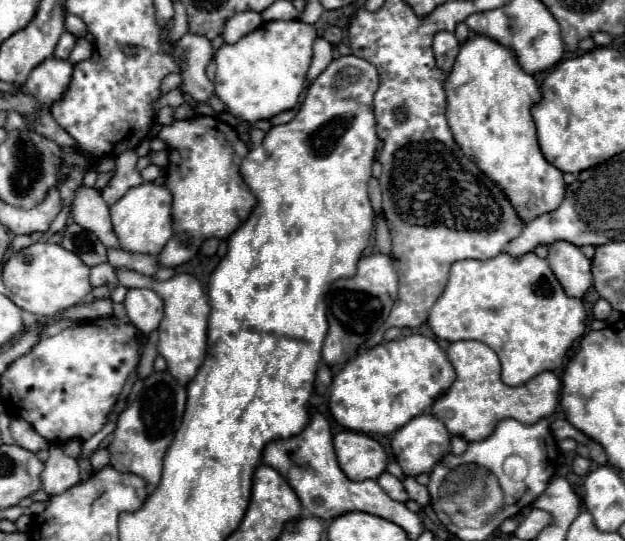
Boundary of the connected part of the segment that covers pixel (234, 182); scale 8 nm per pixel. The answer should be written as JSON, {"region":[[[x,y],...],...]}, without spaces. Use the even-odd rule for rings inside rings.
{"region":[[[195,114],[193,118],[175,120],[163,126],[159,138],[169,150],[163,186],[173,194],[171,216],[175,232],[157,262],[161,268],[177,268],[189,262],[205,240],[229,238],[231,232],[235,232],[251,216],[257,206],[257,198],[239,174],[239,164],[247,156],[249,146],[229,124],[215,116]]]}

